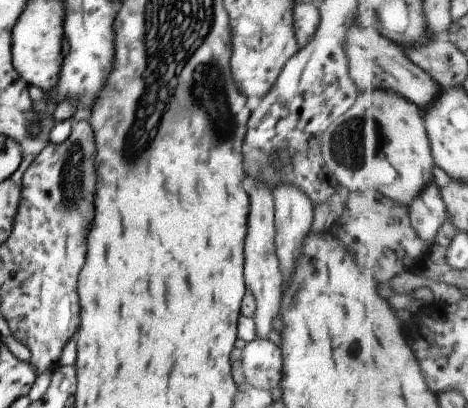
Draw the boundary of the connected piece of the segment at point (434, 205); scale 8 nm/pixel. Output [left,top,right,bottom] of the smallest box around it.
[410,180,449,245]

